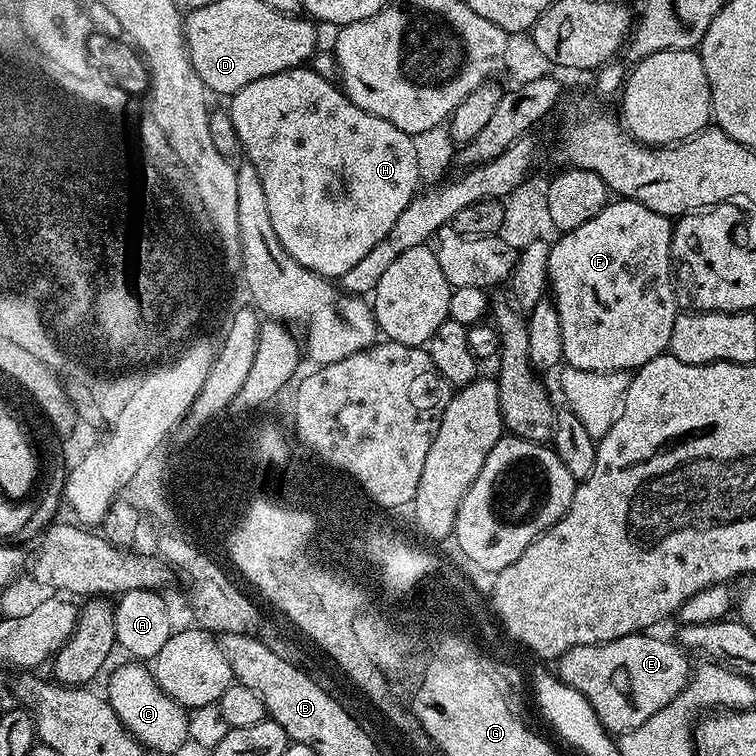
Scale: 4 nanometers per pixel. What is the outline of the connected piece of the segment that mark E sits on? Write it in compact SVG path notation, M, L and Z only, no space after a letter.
M637 634L614 638L601 644L574 646L566 650L555 661L554 672L566 686L573 687L590 702L598 720L609 734L623 734L630 730L638 730L642 722L646 722L658 710L672 703L672 699L688 684L690 664L689 653L679 643L659 640L652 634Z

